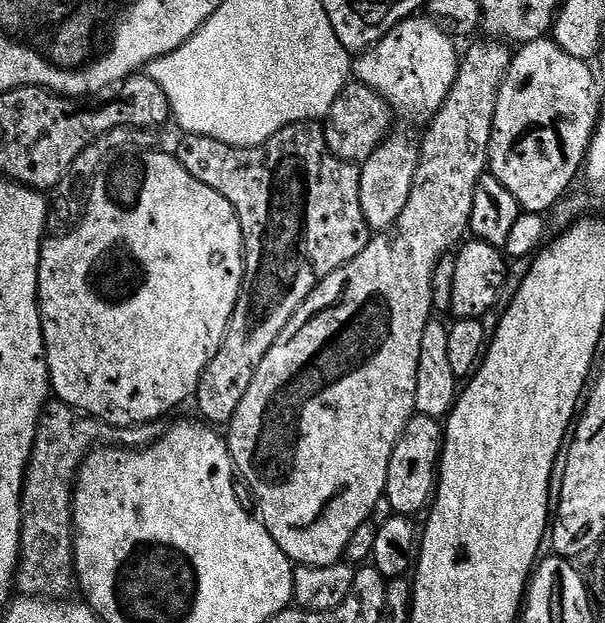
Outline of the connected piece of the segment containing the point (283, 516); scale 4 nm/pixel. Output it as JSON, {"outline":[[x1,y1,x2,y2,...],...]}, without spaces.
{"outline":[[487,42,491,43,473,44,462,56,455,87,449,93,442,110,433,117,429,125,431,132,427,135,427,141,421,145,423,156,418,172,415,174,415,187,411,191,411,196,401,213,401,217,395,222,393,230,386,237,372,238,357,258,346,263,341,269,337,269,315,286,313,293,303,302,301,309,295,314,293,330,283,331,281,337,277,337,273,349,269,349,269,353,265,353,265,361,261,361,261,365,253,377,253,385,249,385,249,393,245,393,241,405,237,405,237,413,226,428,227,448,231,450,231,459,235,462,238,478,242,482,243,479,247,482,248,489,255,494,255,499,259,502,258,518,265,525,265,529,269,529,273,541,277,541,277,545,281,545,281,549,295,565,324,567,340,562,346,556,349,537,353,537,353,533,357,533,359,526,370,520,371,511,377,505,377,501,384,498,387,478,389,477,389,461,393,457,393,449,403,435,408,421,416,414,415,398,417,397,419,362,421,361,421,337,425,337,427,324,433,319,431,306,433,273,443,256,454,252,464,242,471,226,473,193,477,189,479,178,489,167,487,154,491,144,491,130,497,109,497,97,513,58,512,48,506,42]]}

